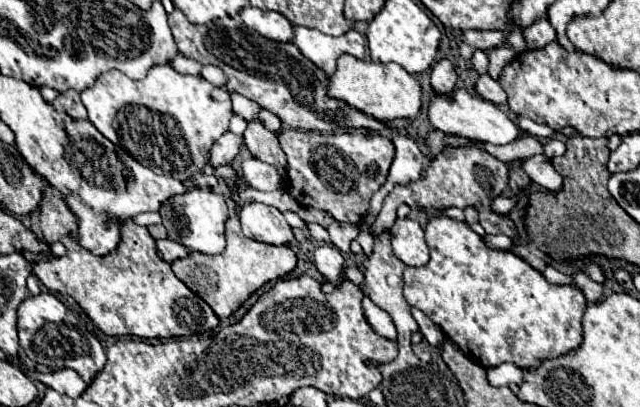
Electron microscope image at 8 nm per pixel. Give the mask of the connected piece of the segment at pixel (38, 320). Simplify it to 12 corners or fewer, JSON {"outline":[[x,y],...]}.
{"outline":[[53,295],[17,309],[19,345],[85,383],[105,365],[97,337]]}

